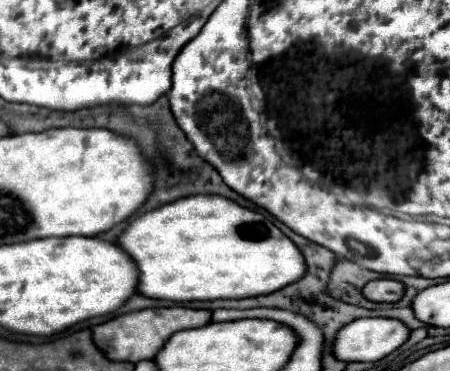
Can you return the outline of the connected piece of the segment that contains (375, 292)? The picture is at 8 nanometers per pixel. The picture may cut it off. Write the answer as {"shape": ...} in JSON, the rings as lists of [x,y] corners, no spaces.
{"shape":[[[374,279],[362,289],[362,293],[376,303],[396,303],[404,295],[404,283],[396,279]]]}

